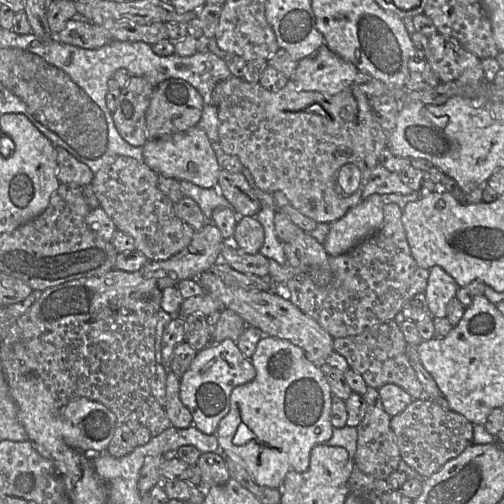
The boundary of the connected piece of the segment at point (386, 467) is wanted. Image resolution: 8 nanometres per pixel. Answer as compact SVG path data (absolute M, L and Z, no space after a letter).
M368 386L363 398L366 402L366 413L362 422L356 426L357 451L353 461L363 473L377 479L387 480L392 472L398 470L402 460L394 432L391 429L391 416L383 408L378 389Z

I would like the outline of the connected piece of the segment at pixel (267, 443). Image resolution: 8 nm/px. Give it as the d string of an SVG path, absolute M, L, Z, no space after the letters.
M263 335L250 360L256 376L251 382L233 389L230 410L221 419L215 435L219 448L232 454L258 485L281 489L286 474L292 470L306 472L312 448L327 443L333 435L331 388L321 368L306 358L303 349L288 340Z

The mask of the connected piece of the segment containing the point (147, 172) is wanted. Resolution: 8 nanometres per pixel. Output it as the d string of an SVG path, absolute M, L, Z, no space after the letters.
M120 156L113 163L94 173L90 183L97 198L98 207L111 219L116 231L131 236L134 239L136 251L145 255L149 261L165 261L177 255L190 244L196 232L176 216L173 203L158 188L158 177L159 175L144 161Z

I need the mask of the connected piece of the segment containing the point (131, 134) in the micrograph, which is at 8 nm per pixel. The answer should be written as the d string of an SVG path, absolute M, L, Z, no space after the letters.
M131 76L126 87L121 90L117 107L112 113L112 119L120 136L134 147L143 147L147 142L146 112L150 105L155 87L145 78Z

